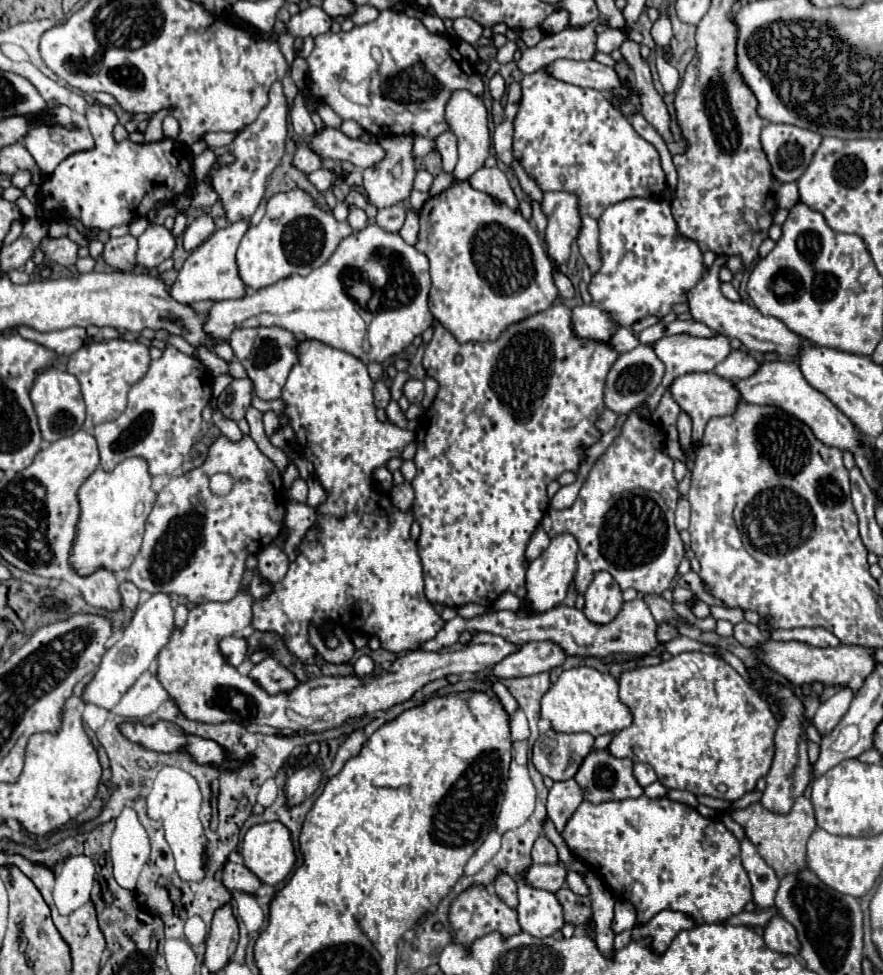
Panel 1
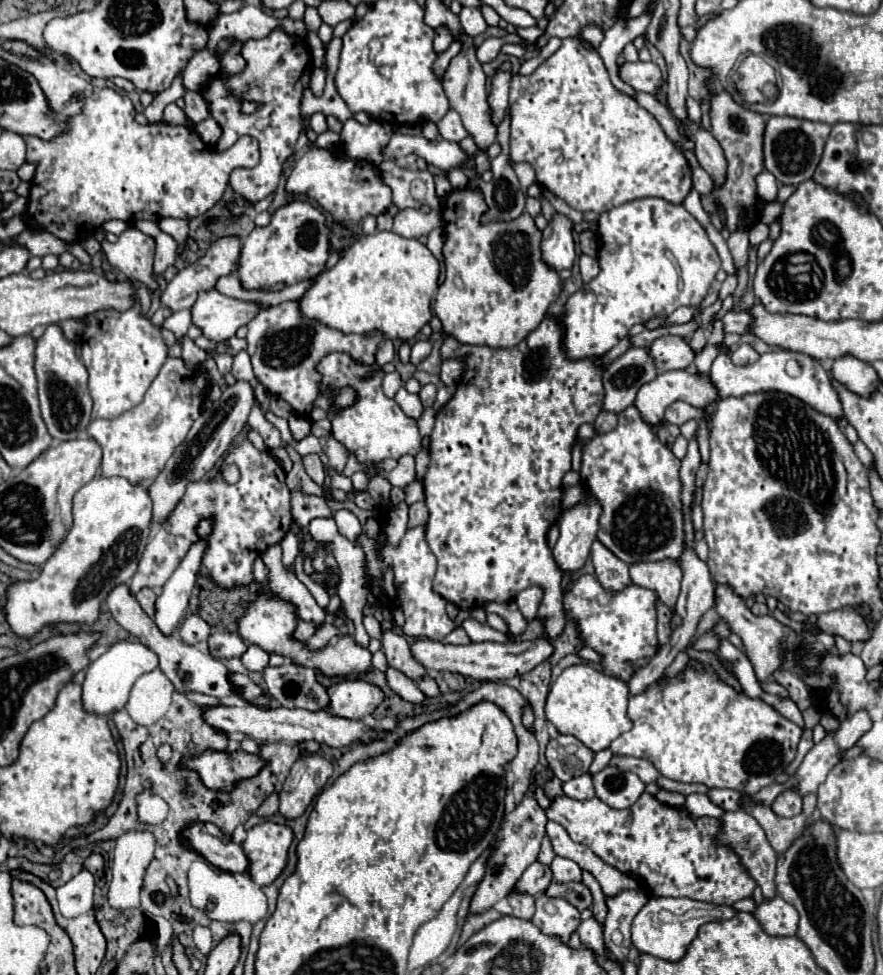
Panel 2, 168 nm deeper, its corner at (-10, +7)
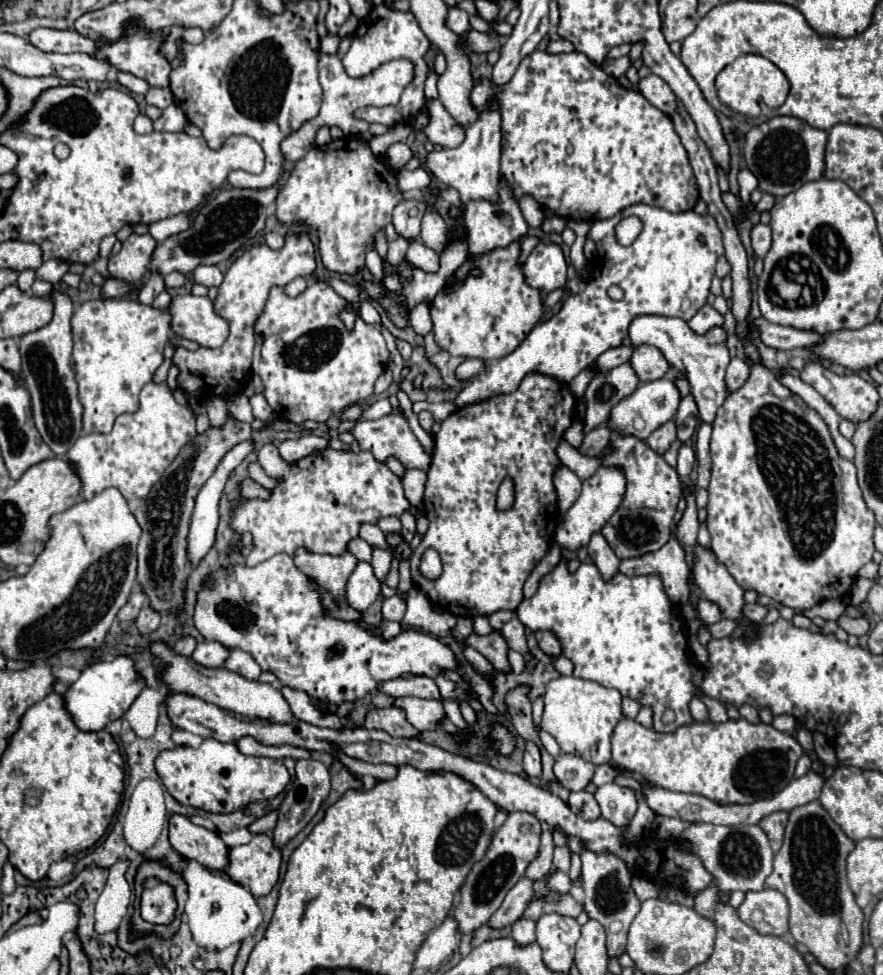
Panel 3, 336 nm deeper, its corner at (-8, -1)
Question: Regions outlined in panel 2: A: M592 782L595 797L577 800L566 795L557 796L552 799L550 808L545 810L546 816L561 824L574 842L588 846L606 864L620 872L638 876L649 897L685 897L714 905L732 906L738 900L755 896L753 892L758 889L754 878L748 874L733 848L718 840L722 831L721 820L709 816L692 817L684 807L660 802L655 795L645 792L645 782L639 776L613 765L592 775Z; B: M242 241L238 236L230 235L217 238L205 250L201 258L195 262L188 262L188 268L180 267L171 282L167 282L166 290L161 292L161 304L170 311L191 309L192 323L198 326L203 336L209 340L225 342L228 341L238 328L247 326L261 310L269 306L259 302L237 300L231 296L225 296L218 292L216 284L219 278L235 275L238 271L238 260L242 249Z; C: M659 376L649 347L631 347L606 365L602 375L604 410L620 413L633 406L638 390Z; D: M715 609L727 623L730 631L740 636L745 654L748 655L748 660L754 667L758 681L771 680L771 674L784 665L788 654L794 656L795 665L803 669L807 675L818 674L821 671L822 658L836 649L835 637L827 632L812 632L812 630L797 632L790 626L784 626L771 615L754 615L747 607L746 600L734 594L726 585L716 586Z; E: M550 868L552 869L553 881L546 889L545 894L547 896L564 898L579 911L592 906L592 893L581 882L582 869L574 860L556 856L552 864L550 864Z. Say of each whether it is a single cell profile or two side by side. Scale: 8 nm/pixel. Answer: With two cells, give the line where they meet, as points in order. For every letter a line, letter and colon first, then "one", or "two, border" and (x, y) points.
A: two, border (644, 792), (632, 804), (623, 808), (612, 807), (599, 797), (595, 797)
B: two, border (215, 289), (202, 290), (197, 295), (191, 308)
C: one
D: one
E: two, border (553, 881), (567, 881), (580, 881)

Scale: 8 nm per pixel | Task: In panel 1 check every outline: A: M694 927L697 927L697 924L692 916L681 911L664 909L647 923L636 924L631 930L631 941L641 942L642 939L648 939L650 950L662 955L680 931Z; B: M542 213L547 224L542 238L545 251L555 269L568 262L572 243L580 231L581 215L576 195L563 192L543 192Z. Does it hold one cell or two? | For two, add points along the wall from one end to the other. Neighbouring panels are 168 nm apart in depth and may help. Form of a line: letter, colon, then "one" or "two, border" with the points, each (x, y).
A: one
B: one

